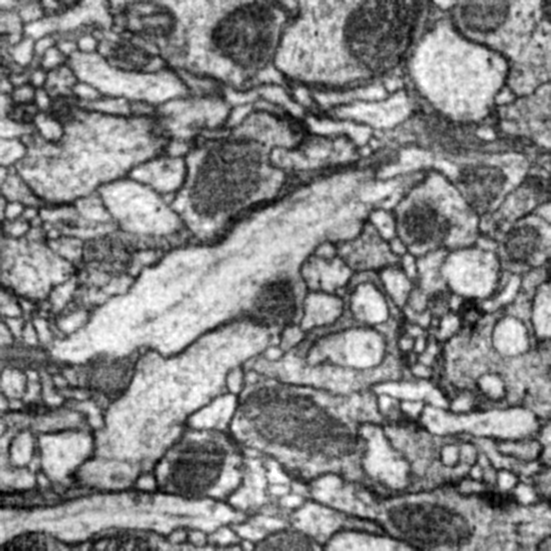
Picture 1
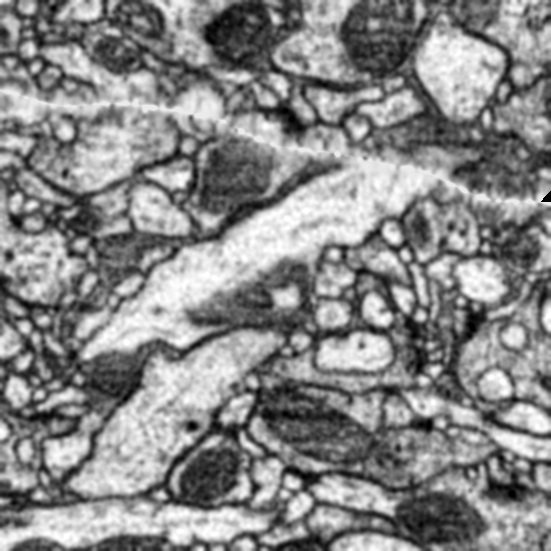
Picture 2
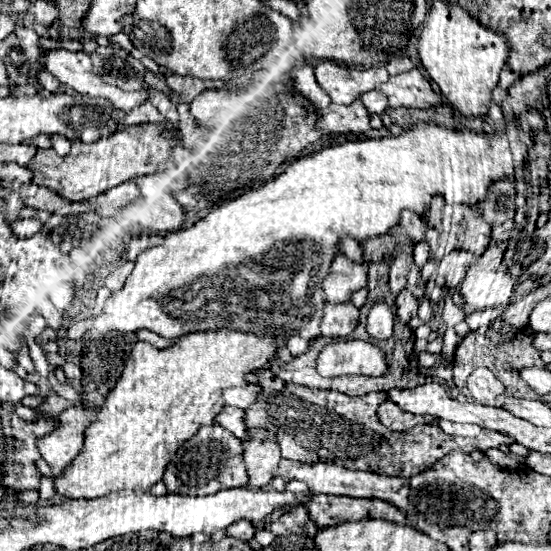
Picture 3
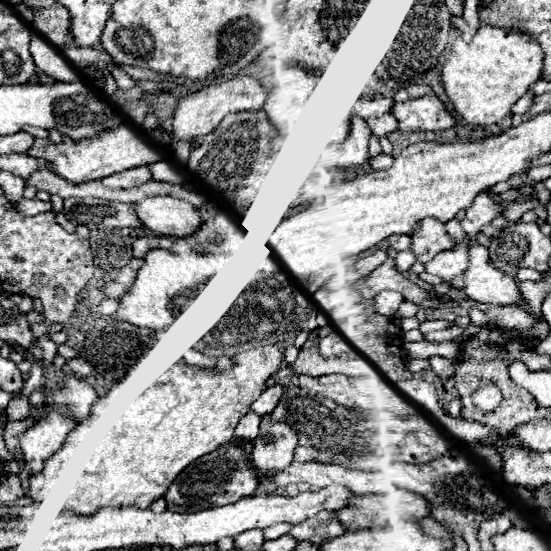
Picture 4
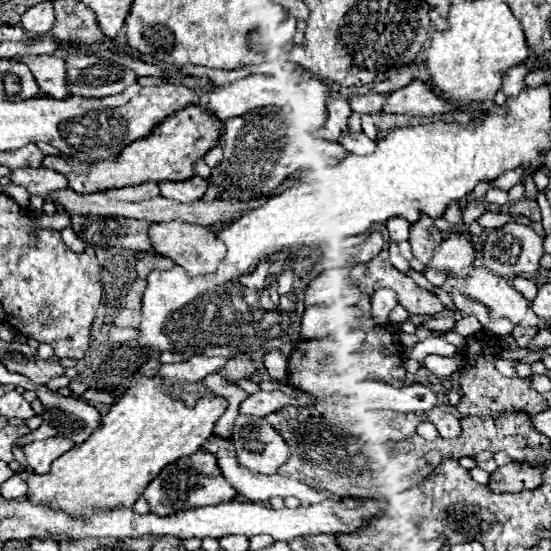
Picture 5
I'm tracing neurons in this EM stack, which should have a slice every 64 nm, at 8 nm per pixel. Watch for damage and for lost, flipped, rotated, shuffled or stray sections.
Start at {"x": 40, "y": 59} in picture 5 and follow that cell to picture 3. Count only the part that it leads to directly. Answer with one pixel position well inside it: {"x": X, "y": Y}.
{"x": 74, "y": 69}

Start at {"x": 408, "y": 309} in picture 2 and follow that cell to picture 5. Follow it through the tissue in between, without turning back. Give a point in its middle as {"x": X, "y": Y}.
{"x": 383, "y": 303}

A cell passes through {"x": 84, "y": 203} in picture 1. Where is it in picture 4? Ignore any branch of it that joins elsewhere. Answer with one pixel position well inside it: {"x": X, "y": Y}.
{"x": 132, "y": 177}

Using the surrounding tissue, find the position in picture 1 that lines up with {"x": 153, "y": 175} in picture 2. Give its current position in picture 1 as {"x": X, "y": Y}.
{"x": 145, "y": 176}

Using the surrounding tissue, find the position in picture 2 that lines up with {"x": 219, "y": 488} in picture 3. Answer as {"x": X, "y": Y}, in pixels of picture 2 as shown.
{"x": 223, "y": 503}

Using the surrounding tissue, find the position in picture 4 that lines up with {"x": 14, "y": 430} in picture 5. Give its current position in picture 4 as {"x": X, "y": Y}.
{"x": 7, "y": 413}

